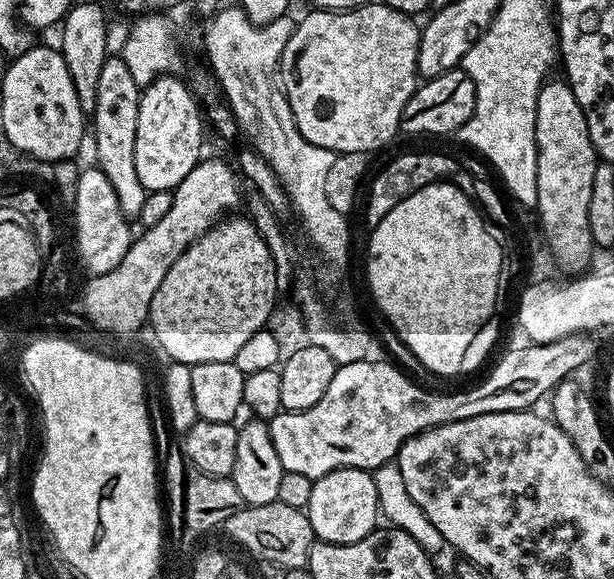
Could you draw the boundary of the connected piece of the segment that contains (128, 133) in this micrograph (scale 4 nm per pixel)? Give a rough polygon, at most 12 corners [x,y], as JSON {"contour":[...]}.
{"contour":[[122,57],[98,76],[90,143],[126,217],[149,191],[134,169],[141,87]]}

